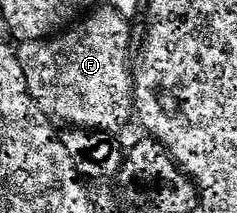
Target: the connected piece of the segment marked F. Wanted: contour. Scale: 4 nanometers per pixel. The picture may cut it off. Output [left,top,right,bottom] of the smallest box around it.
[16,24,132,131]

